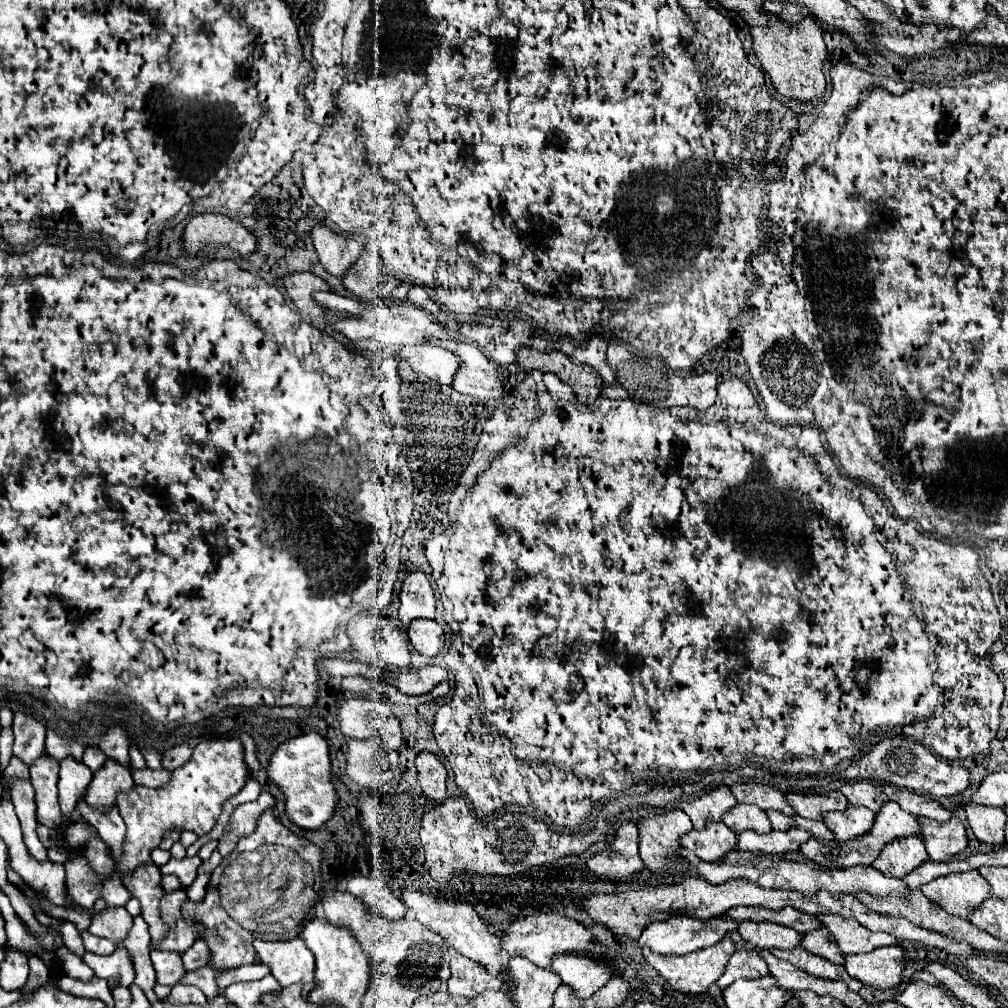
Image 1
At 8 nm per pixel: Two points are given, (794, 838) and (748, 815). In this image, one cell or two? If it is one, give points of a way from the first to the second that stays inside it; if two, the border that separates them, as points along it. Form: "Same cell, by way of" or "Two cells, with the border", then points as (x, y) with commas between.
Two cells, with the border (738, 835), (742, 834), (742, 832), (747, 831), (756, 832), (756, 834), (759, 835), (766, 835), (773, 829)

